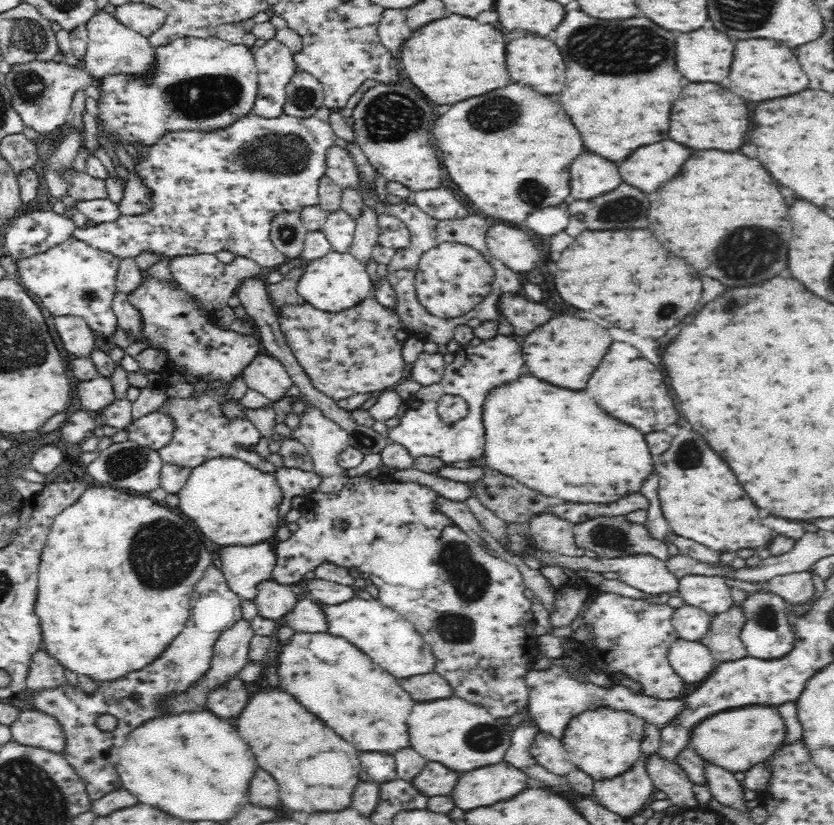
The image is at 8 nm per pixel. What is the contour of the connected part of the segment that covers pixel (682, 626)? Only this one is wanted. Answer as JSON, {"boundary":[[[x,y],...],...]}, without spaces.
{"boundary":[[[686,604],[675,609],[672,624],[680,639],[696,642],[706,636],[711,618],[711,613]]]}

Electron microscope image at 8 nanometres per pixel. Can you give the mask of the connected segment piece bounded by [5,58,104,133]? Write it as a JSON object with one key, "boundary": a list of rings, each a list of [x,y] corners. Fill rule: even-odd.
{"boundary":[[[30,60],[30,62],[14,62],[10,66],[10,70],[5,74],[5,85],[11,94],[13,107],[20,113],[24,124],[33,128],[38,132],[54,131],[56,128],[67,124],[70,115],[70,104],[72,104],[72,96],[78,90],[90,88],[100,88],[104,84],[104,79],[92,76],[88,71],[78,68],[78,66],[70,66],[64,62],[54,62],[54,60]]]}

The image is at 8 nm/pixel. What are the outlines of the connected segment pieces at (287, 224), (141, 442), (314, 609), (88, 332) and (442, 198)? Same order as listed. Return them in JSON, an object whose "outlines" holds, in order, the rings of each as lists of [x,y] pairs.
{"outlines":[[[[294,212],[278,216],[274,220],[270,236],[274,246],[291,259],[302,254],[308,231],[302,224],[300,213]]],[[[154,412],[130,423],[125,430],[128,440],[144,448],[158,450],[170,442],[172,423]]],[[[311,598],[297,600],[294,608],[283,618],[282,623],[292,625],[295,631],[326,632],[328,631],[328,615],[326,606]]],[[[55,316],[54,330],[62,342],[62,348],[70,355],[88,357],[94,348],[94,331],[79,316]]],[[[440,189],[413,194],[412,204],[434,220],[464,220],[468,216],[468,208],[452,192]]]]}

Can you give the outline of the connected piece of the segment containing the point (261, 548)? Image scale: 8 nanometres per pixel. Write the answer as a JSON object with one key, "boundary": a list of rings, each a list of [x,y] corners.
{"boundary":[[[272,542],[248,547],[221,547],[221,571],[228,588],[238,597],[239,602],[250,602],[258,596],[258,584],[271,580],[271,570],[274,566]]]}

